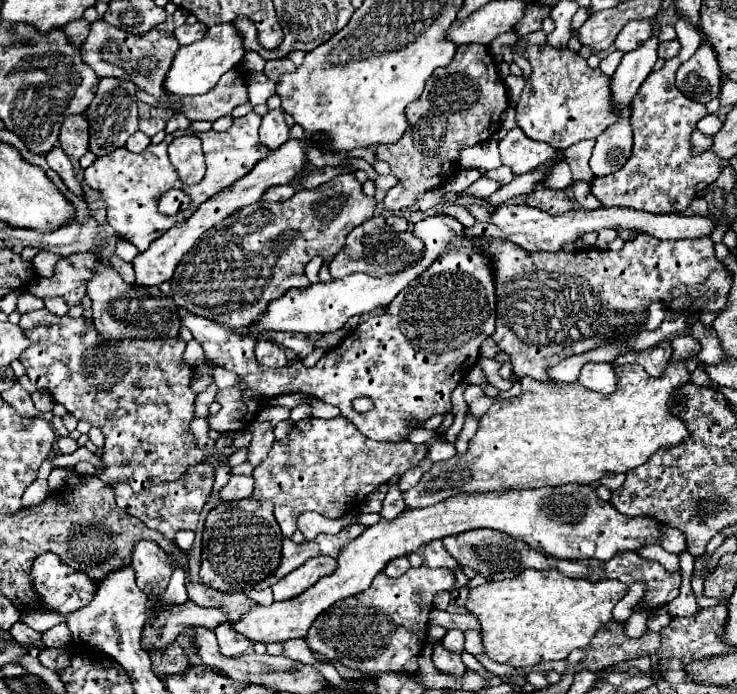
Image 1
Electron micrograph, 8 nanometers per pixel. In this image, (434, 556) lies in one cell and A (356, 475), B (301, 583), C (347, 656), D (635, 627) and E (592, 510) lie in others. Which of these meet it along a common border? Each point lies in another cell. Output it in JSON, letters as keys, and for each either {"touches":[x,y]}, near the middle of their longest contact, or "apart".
{"A":"apart","B":"apart","C":{"touches":[438,567]},"D":"apart","E":{"touches":[431,540]}}

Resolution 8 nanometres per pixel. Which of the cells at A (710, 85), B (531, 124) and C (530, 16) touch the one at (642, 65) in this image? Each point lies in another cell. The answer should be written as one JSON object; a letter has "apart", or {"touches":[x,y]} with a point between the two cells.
{"A":"apart","B":{"touches":[613,97]},"C":"apart"}

